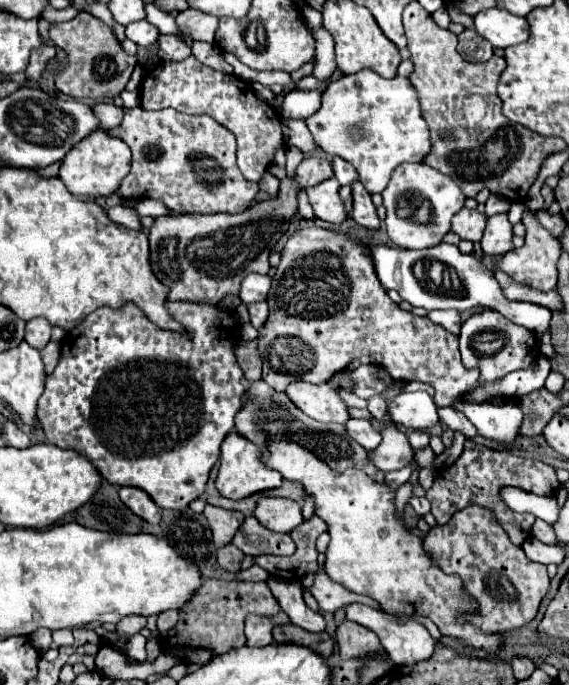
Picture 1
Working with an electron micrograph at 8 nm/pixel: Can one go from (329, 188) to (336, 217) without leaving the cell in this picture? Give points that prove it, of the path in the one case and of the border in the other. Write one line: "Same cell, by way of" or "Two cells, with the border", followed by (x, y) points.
Same cell, by way of (330, 203)

